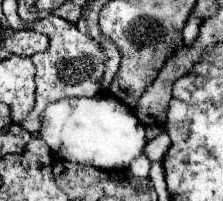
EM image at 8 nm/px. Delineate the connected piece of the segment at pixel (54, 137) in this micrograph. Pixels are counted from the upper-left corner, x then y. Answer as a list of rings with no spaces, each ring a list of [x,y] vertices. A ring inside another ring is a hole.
[[[108,93],[90,99],[60,99],[58,103],[48,105],[42,115],[40,137],[50,145],[54,155],[104,171],[128,169],[136,157],[144,155],[146,147],[144,125],[138,121],[134,111]]]

